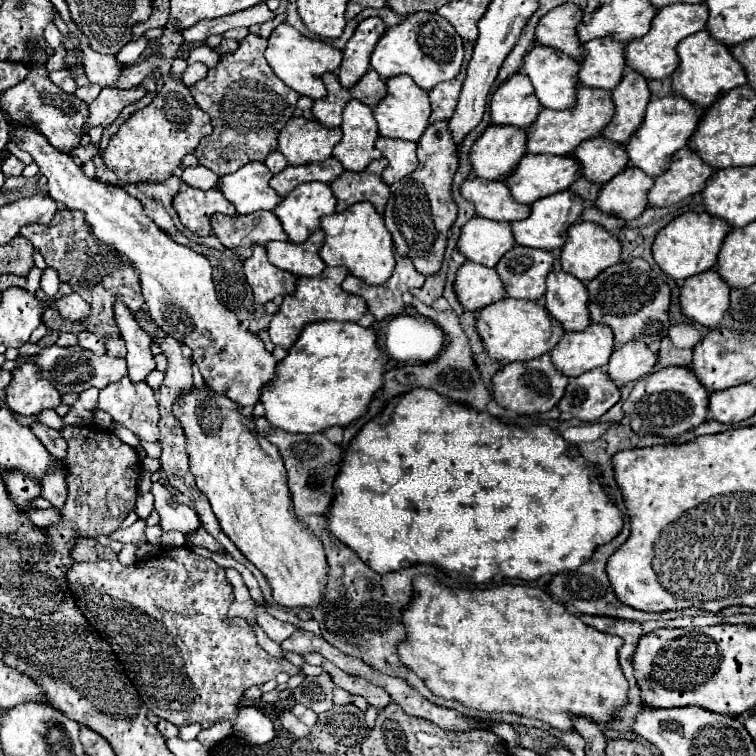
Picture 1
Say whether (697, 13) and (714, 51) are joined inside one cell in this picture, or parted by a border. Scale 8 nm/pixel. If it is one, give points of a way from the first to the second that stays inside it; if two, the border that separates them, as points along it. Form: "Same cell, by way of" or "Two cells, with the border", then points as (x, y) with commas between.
Two cells, with the border (671, 77), (679, 64), (678, 44), (684, 38), (705, 29)

